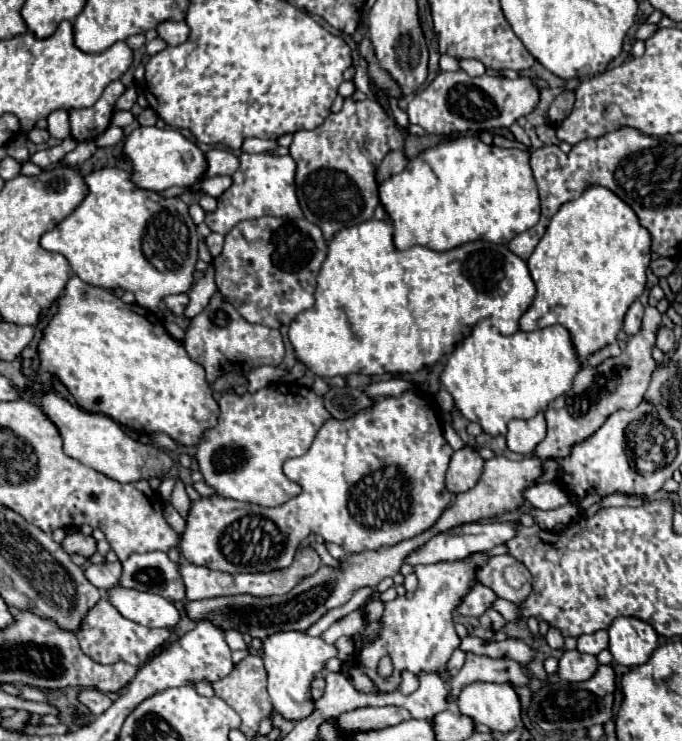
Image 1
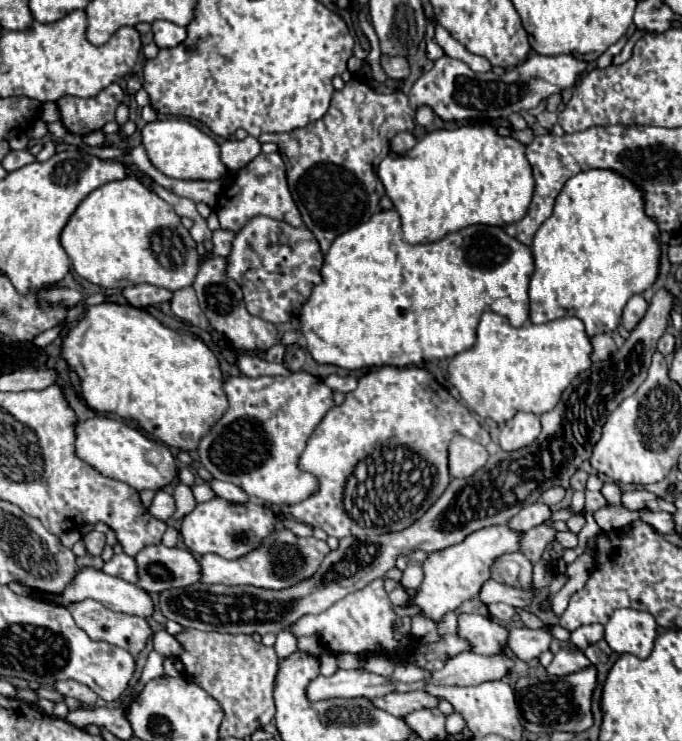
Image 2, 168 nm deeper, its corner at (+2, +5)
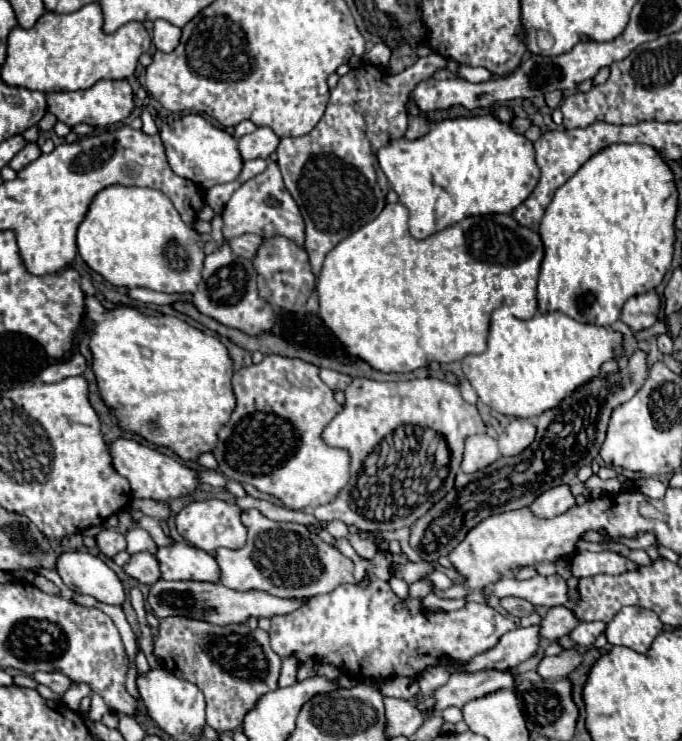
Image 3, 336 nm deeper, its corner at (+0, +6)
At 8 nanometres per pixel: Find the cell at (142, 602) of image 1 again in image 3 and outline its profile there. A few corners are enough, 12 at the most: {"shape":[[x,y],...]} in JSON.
{"shape":[[65,552],[57,572],[77,594],[123,604],[117,574],[89,552]]}

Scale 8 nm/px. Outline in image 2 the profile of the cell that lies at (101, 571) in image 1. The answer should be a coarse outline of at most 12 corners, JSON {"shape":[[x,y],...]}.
{"shape":[[127,553],[105,563],[107,575],[137,585],[137,563]]}

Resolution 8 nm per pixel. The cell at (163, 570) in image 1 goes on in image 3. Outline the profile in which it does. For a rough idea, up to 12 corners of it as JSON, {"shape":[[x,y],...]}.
{"shape":[[195,546],[157,548],[161,580],[219,580],[215,558]]}

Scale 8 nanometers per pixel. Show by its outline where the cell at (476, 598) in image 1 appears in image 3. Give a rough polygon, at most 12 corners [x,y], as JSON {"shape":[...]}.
{"shape":[[559,574],[531,580],[501,578],[493,596],[533,606],[561,606],[567,584]]}

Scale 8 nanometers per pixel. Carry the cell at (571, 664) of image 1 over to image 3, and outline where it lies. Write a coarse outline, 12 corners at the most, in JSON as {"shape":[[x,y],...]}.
{"shape":[[575,648],[545,656],[537,672],[545,678],[567,678],[581,662]]}

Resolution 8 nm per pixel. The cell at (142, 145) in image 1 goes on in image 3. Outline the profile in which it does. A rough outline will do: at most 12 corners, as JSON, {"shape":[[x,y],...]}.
{"shape":[[201,114],[159,126],[177,176],[205,190],[243,168],[237,140]]}

